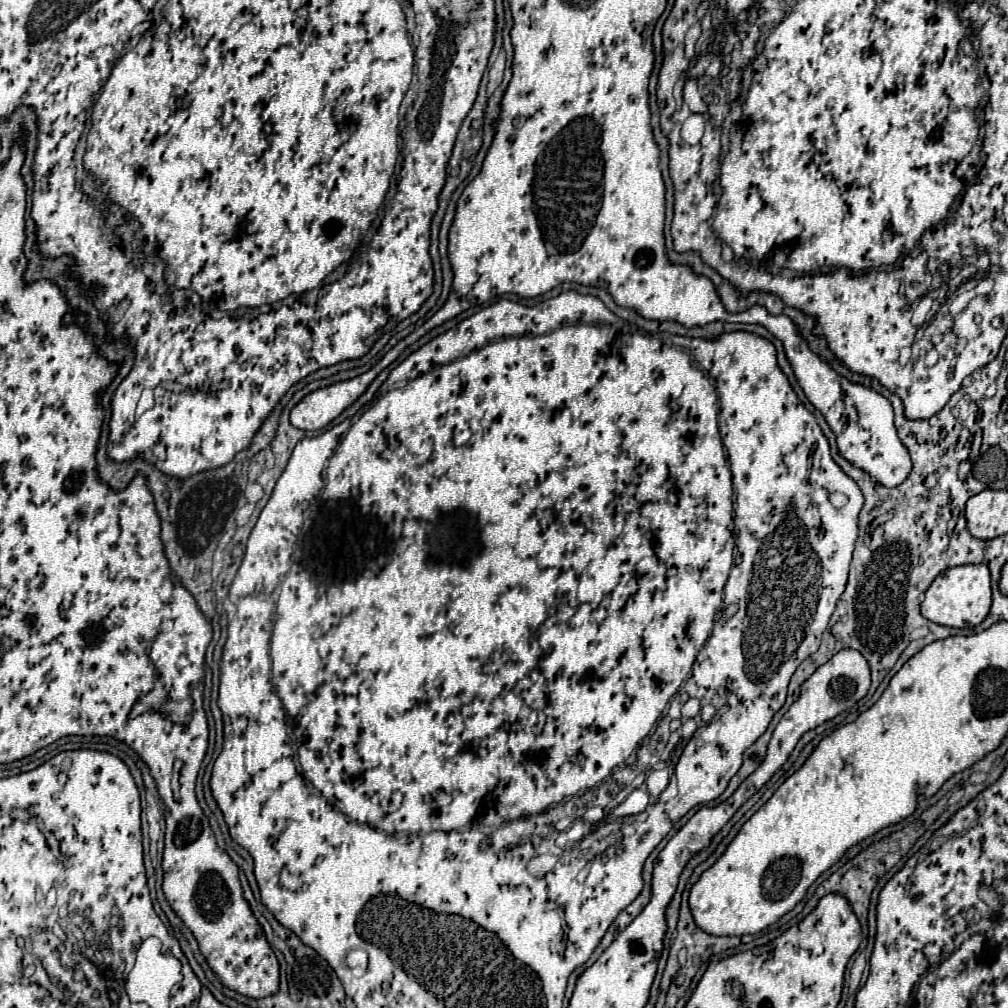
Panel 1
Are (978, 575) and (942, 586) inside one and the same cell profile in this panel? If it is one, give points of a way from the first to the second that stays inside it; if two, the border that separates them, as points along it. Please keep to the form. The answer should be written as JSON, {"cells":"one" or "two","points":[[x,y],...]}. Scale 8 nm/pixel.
{"cells":"one","points":[[969,576],[951,589]]}

